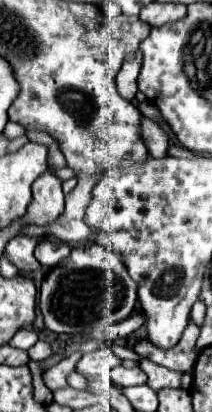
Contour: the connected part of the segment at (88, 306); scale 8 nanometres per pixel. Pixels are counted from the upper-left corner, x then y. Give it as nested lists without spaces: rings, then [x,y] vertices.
[[[86,243],[70,251],[42,281],[40,287],[40,311],[44,323],[54,333],[86,333],[96,321],[104,319],[104,325],[124,321],[130,317],[138,299],[138,287],[128,275],[118,251],[108,251],[100,243]]]

